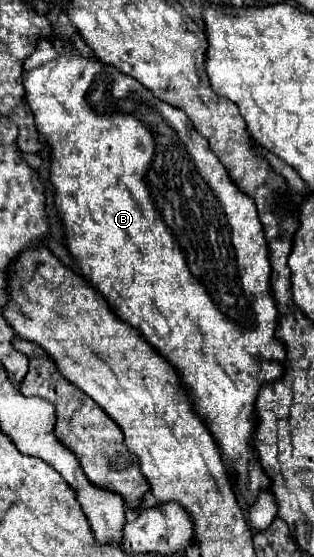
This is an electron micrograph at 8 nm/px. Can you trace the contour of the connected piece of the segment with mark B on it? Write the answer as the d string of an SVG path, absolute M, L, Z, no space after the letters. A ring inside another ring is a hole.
M39 38L35 52L25 58L23 86L25 86L25 100L35 116L35 126L51 148L53 160L49 166L49 182L53 184L53 190L55 190L55 210L63 224L65 244L75 264L79 266L85 280L103 298L107 298L113 314L119 320L125 320L125 324L129 324L137 332L141 332L143 340L147 340L147 344L151 344L155 352L159 352L163 358L167 358L169 364L173 364L183 390L191 398L193 410L201 416L201 420L213 434L221 450L221 456L231 464L231 472L235 476L235 486L239 494L243 496L247 506L251 506L257 500L259 492L271 488L271 478L267 476L267 472L263 472L263 466L257 460L251 464L251 458L255 456L253 438L259 424L259 418L255 412L255 400L263 384L279 380L281 372L285 370L285 348L283 348L283 342L275 338L279 312L269 288L269 280L271 280L269 248L267 248L267 242L263 242L263 224L257 218L255 202L251 202L251 198L235 186L229 172L223 168L219 158L215 158L215 154L211 152L207 138L195 132L195 126L191 124L191 120L187 118L183 110L159 100L147 88L143 88L143 84L119 72L117 68L103 66L103 62L99 62L97 58L85 58L77 48L65 48L65 46L57 48L51 38ZM159 134L161 134L161 152L155 152Z

